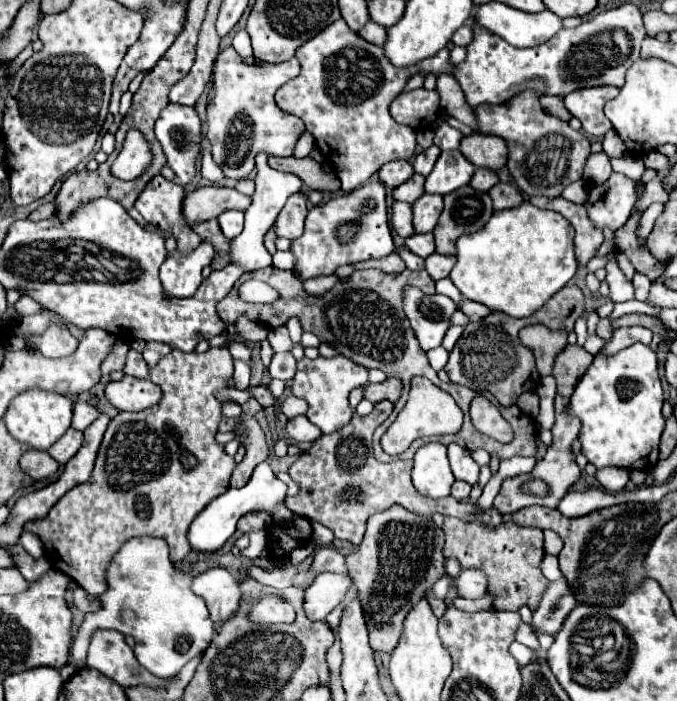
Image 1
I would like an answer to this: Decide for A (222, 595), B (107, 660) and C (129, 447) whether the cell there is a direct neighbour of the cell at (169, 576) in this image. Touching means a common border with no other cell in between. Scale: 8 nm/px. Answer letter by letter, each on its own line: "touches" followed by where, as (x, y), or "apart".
A: touches (204, 602)
B: touches (146, 668)
C: touches (120, 548)

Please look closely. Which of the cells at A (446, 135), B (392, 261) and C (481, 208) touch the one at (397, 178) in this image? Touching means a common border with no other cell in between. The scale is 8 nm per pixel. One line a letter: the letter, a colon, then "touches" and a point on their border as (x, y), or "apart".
A: apart
B: apart
C: apart

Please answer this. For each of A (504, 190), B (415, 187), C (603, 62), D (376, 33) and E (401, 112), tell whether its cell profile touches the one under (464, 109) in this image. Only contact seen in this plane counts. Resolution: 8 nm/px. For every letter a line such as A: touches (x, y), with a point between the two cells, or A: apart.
A: apart
B: apart
C: touches (461, 91)
D: apart
E: touches (439, 100)

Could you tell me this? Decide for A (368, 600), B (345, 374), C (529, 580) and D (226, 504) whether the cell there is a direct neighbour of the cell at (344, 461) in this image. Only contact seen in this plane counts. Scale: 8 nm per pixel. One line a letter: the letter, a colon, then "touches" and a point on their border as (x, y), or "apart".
A: touches (386, 509)
B: touches (341, 427)
C: touches (464, 521)
D: touches (287, 507)

